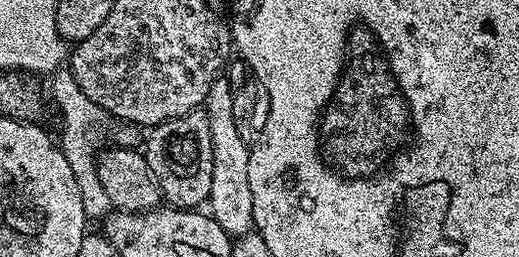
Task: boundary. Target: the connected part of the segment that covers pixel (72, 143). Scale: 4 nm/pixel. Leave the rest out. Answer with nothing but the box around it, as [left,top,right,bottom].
[51,70,114,221]

